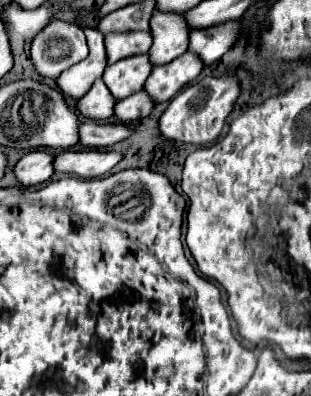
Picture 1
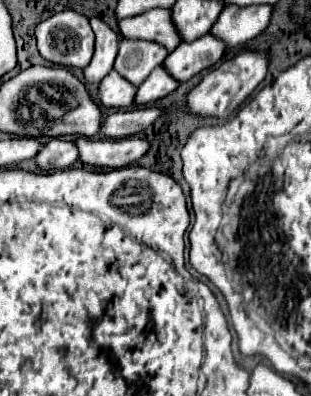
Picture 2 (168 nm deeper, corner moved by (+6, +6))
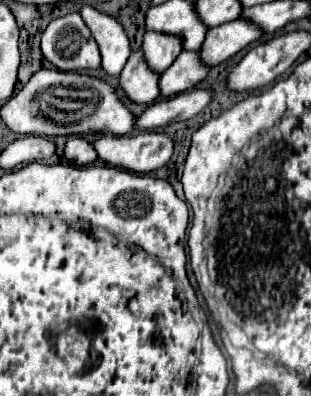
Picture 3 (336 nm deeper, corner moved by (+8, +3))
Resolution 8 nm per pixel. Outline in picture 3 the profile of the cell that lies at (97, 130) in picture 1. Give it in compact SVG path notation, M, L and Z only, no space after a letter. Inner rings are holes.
M192 90L172 96L170 100L158 100L148 106L144 114L136 116L134 130L156 130L168 126L170 122L182 122L196 116L204 106L208 106L212 94L208 90Z

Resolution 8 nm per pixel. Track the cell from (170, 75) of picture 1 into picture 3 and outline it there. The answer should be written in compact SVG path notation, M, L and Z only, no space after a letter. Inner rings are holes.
M240 18L226 22L222 26L210 28L208 36L204 38L204 44L200 48L200 60L208 68L214 68L214 66L222 64L226 58L240 52L250 42L258 40L260 36L262 34L258 30L258 26L248 24L246 20L240 20Z

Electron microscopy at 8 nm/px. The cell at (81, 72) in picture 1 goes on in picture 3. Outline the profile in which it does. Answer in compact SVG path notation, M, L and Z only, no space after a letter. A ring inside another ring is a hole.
M82 6L80 14L100 48L102 70L108 76L118 76L124 68L124 62L130 56L130 44L122 24L116 18L102 14L92 6Z

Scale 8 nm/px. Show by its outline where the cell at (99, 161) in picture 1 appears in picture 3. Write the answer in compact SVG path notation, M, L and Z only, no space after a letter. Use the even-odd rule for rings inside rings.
M136 132L124 136L100 136L92 144L98 158L116 168L144 174L164 166L172 156L172 140L158 132Z

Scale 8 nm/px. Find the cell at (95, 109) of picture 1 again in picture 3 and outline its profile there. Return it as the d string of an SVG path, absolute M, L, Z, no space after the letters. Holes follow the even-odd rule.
M132 52L128 62L124 64L124 68L120 72L120 88L124 90L126 98L136 104L152 104L158 98L158 74L154 74L146 68L142 52Z

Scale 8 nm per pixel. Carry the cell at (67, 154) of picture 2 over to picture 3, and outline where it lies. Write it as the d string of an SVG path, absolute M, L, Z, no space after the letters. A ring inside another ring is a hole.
M72 136L64 146L64 160L72 166L86 166L86 164L92 164L96 158L98 156L92 144L78 136Z

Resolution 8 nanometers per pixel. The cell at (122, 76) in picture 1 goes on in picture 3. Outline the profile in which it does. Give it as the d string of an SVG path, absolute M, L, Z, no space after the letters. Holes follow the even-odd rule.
M146 32L140 50L144 52L144 60L148 60L148 68L152 68L152 72L162 74L182 52L182 44L176 36Z

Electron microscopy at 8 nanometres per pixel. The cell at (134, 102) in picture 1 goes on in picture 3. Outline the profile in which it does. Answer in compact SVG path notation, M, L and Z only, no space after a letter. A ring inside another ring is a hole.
M182 52L168 70L160 74L160 98L176 96L194 88L208 74L208 66L200 62L198 52Z

